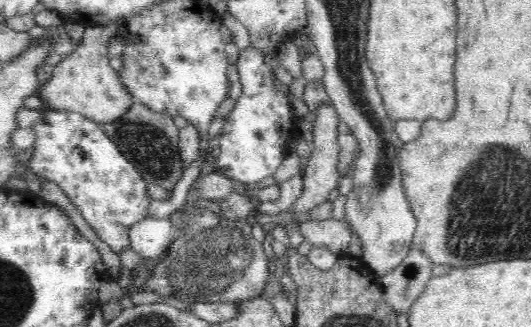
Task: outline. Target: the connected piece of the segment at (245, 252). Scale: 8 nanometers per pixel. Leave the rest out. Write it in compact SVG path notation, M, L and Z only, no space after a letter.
M185 203L173 212L169 219L179 235L156 264L153 274L144 282L144 290L152 290L163 297L173 296L190 305L193 302L242 301L251 298L249 288L241 288L241 282L249 282L257 292L263 290L270 277L265 272L268 260L263 245L252 236L248 221L235 214L229 206L224 208L225 216L222 218L207 208L199 205L187 207Z

